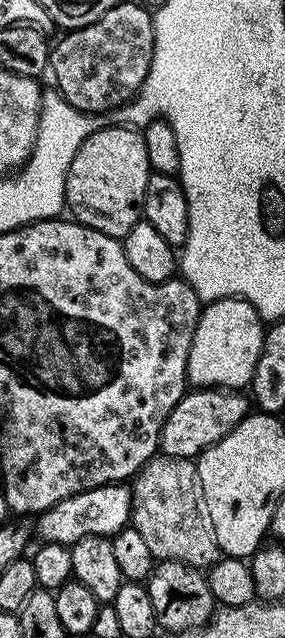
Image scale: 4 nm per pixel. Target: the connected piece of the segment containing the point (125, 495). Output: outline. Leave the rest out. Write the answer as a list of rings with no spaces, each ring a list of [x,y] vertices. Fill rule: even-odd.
[[[107,483],[105,487],[95,487],[78,493],[66,501],[58,501],[49,511],[43,511],[35,520],[34,531],[45,543],[71,545],[82,537],[102,535],[111,537],[129,526],[132,517],[132,493],[124,483]]]

